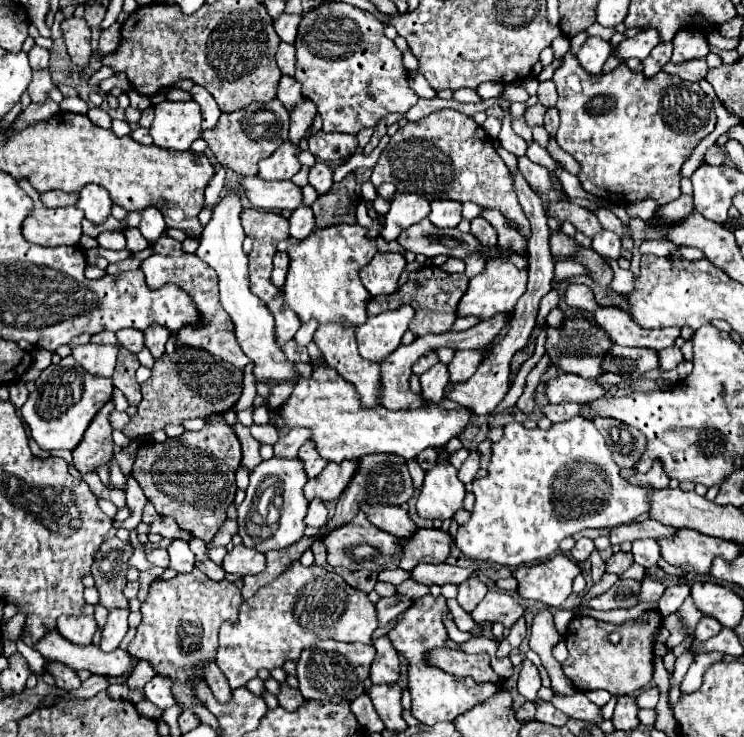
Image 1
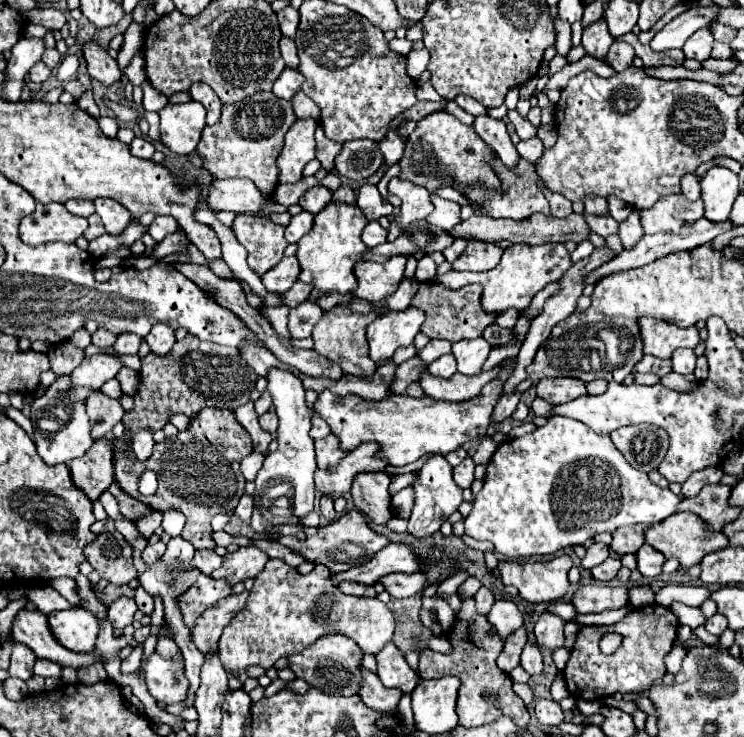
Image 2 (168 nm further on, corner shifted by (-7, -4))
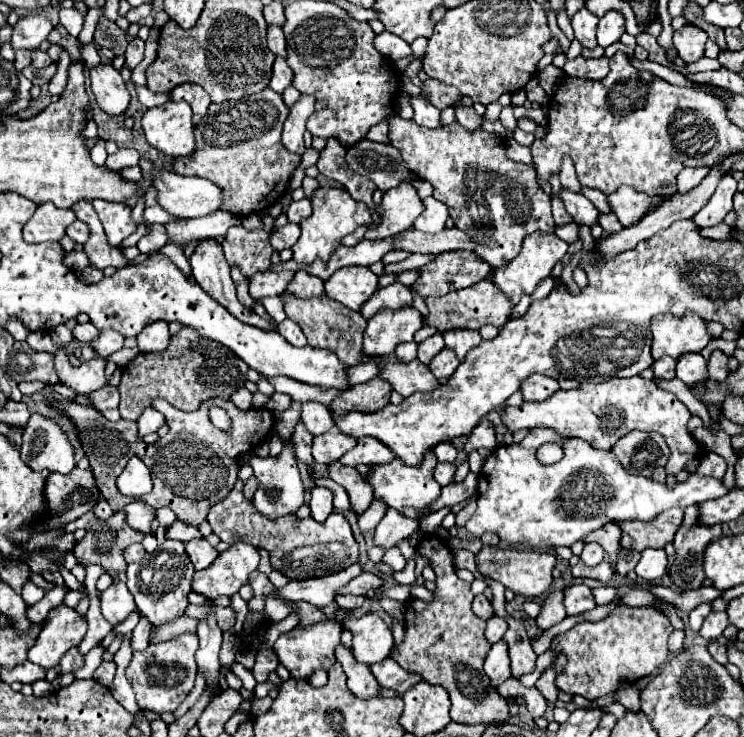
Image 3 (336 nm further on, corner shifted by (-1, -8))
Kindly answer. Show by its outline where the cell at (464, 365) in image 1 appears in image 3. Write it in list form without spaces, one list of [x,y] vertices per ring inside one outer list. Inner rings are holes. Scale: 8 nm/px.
[[[450,330],[444,334],[444,342],[446,342],[446,348],[454,350],[458,360],[462,362],[466,354],[482,342],[482,338],[478,330]]]

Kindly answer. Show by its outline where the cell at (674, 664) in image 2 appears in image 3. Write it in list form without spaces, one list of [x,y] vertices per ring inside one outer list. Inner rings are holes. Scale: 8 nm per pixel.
[[[674,630],[668,638],[668,650],[670,654],[674,652],[680,652],[682,650],[682,642],[684,642],[684,630]]]

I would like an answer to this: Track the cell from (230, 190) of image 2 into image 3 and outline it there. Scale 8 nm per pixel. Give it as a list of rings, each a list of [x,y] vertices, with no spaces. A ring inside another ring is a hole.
[[[162,170],[152,184],[158,188],[158,204],[178,218],[208,216],[224,204],[222,188],[206,178],[188,178]]]

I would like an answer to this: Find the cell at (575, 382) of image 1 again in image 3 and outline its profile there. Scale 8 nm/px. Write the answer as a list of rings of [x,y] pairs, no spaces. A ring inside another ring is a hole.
[[[538,374],[538,376],[530,376],[530,380],[526,380],[526,384],[522,386],[522,396],[526,402],[540,402],[558,390],[560,390],[560,386],[554,378],[546,378],[546,376]]]

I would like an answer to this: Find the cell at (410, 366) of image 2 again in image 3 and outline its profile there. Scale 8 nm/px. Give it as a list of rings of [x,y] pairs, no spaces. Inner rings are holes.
[[[372,378],[364,384],[356,384],[350,390],[344,390],[344,394],[338,400],[334,400],[330,410],[332,412],[350,412],[350,410],[374,412],[384,408],[390,402],[390,392],[392,392],[392,386],[386,380]]]

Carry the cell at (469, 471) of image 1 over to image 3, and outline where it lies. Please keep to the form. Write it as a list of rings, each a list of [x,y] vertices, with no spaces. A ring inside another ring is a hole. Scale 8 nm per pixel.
[[[438,462],[438,468],[434,470],[434,478],[438,480],[440,486],[448,486],[454,482],[454,472],[456,472],[456,464]]]

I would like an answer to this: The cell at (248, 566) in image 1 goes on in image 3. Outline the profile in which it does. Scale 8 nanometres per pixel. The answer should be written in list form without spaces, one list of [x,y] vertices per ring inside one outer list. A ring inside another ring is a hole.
[[[238,542],[220,552],[210,568],[194,574],[192,590],[212,600],[218,596],[232,596],[248,582],[248,574],[258,568],[258,562],[258,550],[250,544]]]

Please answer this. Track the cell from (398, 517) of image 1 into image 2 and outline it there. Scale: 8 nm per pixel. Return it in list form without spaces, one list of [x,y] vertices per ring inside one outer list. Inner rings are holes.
[[[362,472],[352,482],[354,506],[374,524],[386,524],[392,518],[388,484],[390,476],[384,472]]]

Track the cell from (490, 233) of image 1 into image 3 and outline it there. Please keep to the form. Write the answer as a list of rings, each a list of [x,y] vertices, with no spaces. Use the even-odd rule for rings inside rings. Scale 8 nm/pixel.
[[[454,250],[438,254],[436,260],[430,262],[428,266],[422,266],[420,272],[422,276],[414,284],[414,288],[422,298],[428,298],[468,288],[484,280],[492,272],[492,266],[474,252]]]

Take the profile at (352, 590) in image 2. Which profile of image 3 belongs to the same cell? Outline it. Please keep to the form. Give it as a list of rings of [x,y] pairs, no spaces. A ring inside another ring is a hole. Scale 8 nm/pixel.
[[[340,594],[340,596],[336,596],[336,604],[342,606],[342,608],[350,608],[350,610],[362,606],[362,602],[364,602],[364,596],[352,596],[352,594]]]

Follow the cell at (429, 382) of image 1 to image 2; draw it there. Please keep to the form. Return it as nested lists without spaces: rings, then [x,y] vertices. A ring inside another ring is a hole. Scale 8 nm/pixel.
[[[444,354],[440,356],[438,360],[434,360],[430,366],[428,366],[430,374],[434,376],[442,376],[442,378],[448,378],[456,372],[456,358],[452,354]]]

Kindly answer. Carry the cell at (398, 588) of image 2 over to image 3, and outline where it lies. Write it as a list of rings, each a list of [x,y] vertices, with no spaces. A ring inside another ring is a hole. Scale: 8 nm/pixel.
[[[362,572],[362,576],[356,576],[354,580],[350,580],[346,584],[346,588],[342,588],[340,594],[362,594],[366,596],[370,590],[380,592],[384,586],[384,580],[372,572]]]

